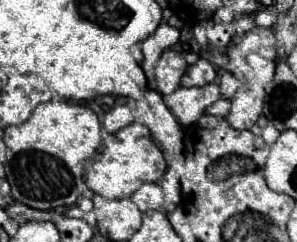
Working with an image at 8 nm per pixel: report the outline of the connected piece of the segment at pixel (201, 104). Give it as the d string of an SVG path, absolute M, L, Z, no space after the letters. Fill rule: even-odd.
M209 83L205 87L193 87L193 89L177 89L175 93L165 97L167 105L183 125L195 125L203 115L203 109L219 99L221 93L215 83Z

